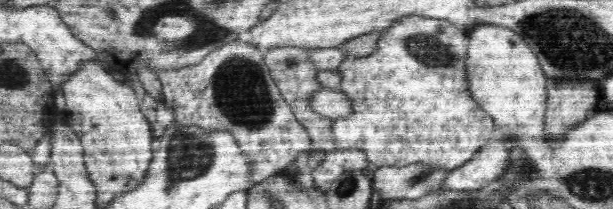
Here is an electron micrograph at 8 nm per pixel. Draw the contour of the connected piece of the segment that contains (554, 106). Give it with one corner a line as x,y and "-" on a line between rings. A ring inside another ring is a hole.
547,81
544,136
556,143
561,135
583,123
597,105
597,89
591,82

